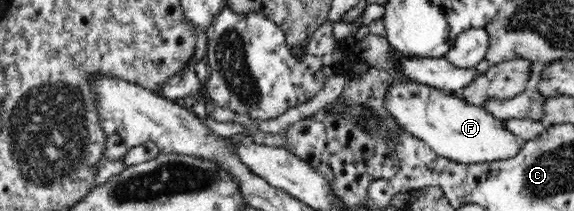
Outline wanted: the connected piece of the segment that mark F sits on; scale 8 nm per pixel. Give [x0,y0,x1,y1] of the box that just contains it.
[384,80,522,163]

